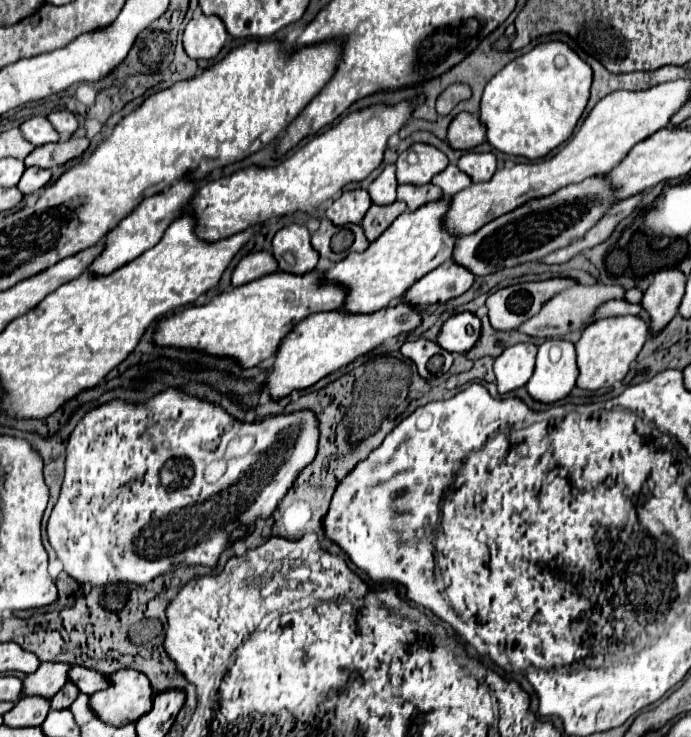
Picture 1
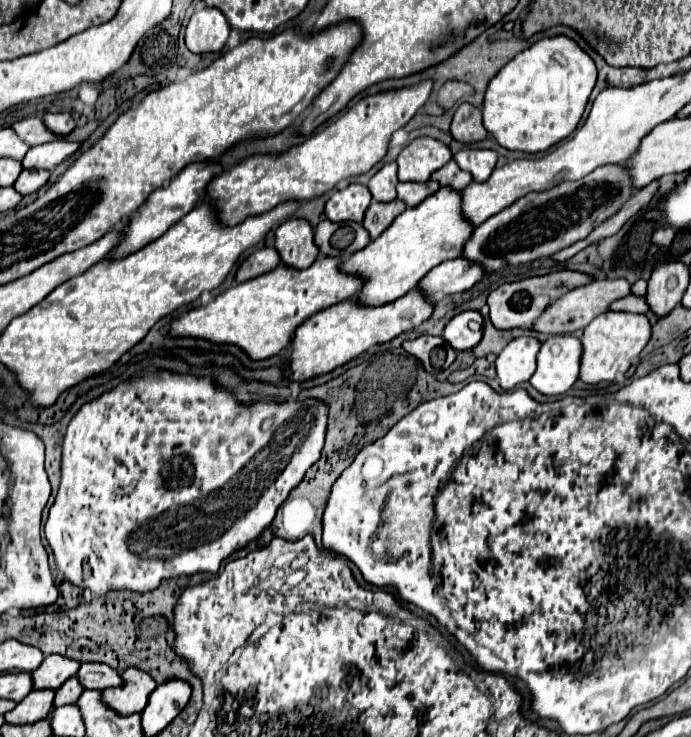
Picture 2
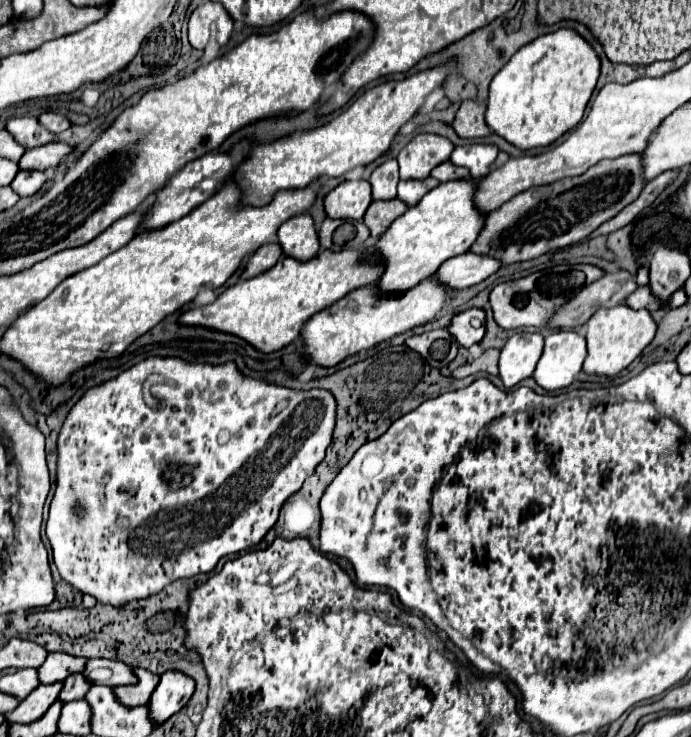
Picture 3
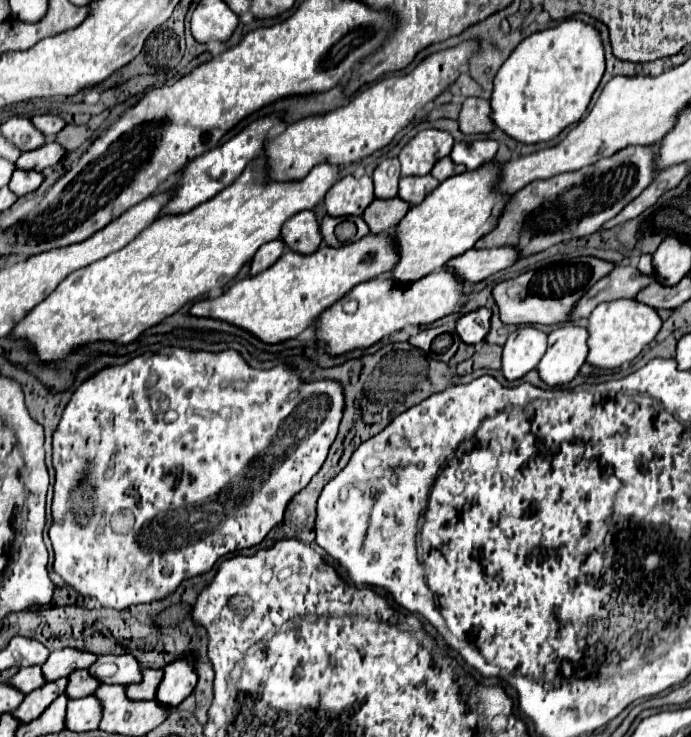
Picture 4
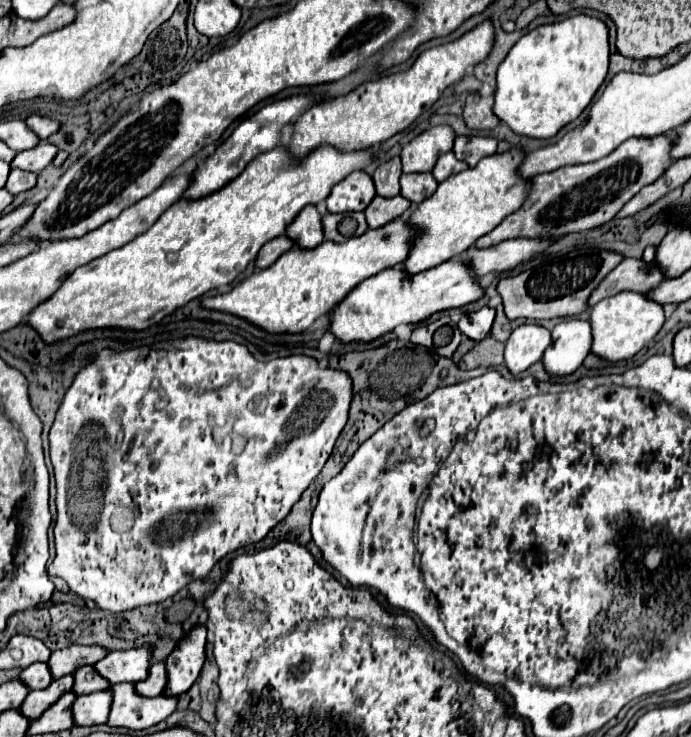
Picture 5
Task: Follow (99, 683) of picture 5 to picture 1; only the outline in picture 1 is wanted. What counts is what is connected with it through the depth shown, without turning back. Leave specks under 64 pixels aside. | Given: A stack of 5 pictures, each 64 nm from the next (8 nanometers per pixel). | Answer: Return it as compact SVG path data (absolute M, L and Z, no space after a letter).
M70 680L70 682L66 682L66 684L64 684L64 688L62 688L60 692L56 692L56 696L52 698L50 706L52 706L54 710L68 708L68 706L76 700L76 696L78 696L78 694L80 694L80 690L76 690L76 684Z

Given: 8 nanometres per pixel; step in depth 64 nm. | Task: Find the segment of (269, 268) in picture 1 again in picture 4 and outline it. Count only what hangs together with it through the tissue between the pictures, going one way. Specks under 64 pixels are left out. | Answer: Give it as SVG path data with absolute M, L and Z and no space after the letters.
M282 238L272 240L272 242L266 242L264 246L260 246L260 250L256 252L256 256L252 258L250 274L254 276L254 274L258 274L258 272L270 268L270 266L272 266L280 256L282 256L284 250L286 250L286 244L284 244Z

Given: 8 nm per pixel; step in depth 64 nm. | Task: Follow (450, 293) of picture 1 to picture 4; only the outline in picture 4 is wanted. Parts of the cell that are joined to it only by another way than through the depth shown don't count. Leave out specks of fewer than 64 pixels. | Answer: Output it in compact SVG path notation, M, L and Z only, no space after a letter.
M502 246L490 250L468 250L462 256L456 256L448 262L462 280L466 282L480 282L508 266L512 266L520 258L520 250L516 246Z

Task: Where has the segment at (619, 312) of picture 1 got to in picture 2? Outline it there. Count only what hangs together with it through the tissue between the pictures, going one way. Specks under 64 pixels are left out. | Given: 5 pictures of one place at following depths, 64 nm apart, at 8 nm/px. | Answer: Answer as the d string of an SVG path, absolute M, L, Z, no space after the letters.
M630 294L626 298L620 298L616 300L616 304L612 304L612 310L628 310L628 312L640 312L640 314L646 314L650 310L648 302L644 296L636 296L636 294Z

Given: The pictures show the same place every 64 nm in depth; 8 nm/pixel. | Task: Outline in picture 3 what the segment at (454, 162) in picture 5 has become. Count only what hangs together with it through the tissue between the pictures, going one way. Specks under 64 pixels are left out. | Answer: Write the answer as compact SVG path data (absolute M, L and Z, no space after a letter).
M446 160L446 162L438 164L438 166L432 170L430 176L434 176L434 178L440 180L440 182L448 182L448 180L458 180L458 178L468 178L470 172L468 172L466 168L462 168L462 166L454 166L450 160Z

